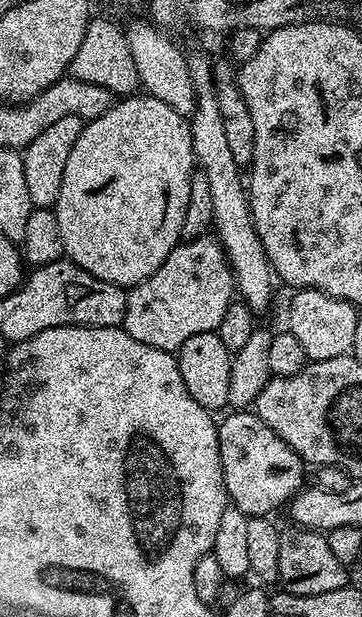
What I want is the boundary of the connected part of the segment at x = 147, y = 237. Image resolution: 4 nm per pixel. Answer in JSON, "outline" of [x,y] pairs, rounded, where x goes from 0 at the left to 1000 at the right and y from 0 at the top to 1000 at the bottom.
{"outline":[[[362,152],[329,160],[276,191],[246,196],[229,206],[221,224],[210,224],[210,237],[199,237],[199,250],[188,250],[188,263],[177,269],[177,295],[166,300],[166,321],[149,331],[146,344],[155,347],[155,360],[166,366],[166,386],[171,387],[171,407],[204,428],[218,428],[243,444],[276,451],[287,457],[331,460],[356,470],[373,460],[398,457],[464,418],[464,412],[503,389],[503,368],[508,366],[508,340],[519,340],[519,321],[525,319],[525,287],[541,277],[541,261],[530,243],[530,217],[525,216],[525,194],[517,190],[486,185],[475,172],[442,165],[442,159],[401,152]]]}

